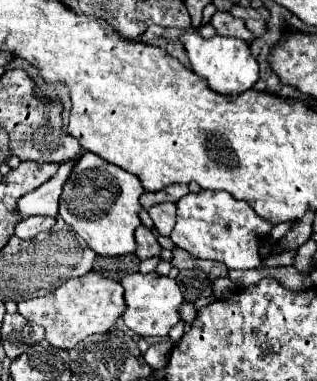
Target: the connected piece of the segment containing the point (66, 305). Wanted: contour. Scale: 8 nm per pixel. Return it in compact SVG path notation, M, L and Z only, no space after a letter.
M89 271L83 277L69 279L65 285L61 285L59 289L55 289L45 297L19 301L19 313L27 317L31 323L45 327L47 331L45 339L53 347L61 349L73 349L87 335L107 333L123 311L125 311L123 285L119 281L103 277L99 271Z

